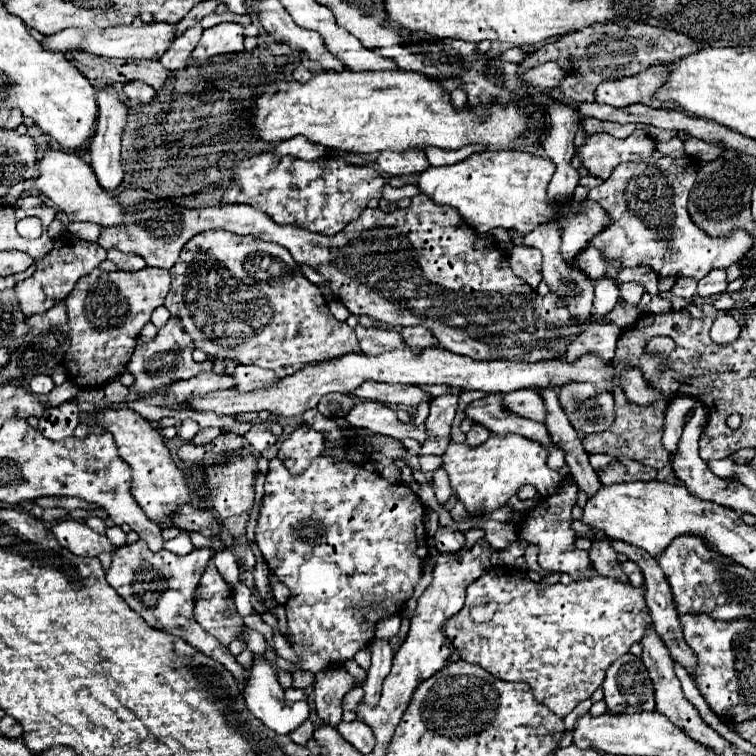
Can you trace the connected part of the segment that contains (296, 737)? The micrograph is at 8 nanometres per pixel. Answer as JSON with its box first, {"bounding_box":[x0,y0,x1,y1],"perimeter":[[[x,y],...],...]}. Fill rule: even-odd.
{"bounding_box":[290,720,314,746],"perimeter":[[[306,720],[300,728],[296,728],[296,730],[290,734],[290,738],[292,738],[294,742],[298,742],[300,746],[306,746],[306,742],[312,738],[312,730],[314,730],[314,724],[312,724],[310,720]]]}

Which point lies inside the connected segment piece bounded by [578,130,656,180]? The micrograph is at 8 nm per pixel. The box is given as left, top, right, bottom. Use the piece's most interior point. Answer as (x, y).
(601, 153)

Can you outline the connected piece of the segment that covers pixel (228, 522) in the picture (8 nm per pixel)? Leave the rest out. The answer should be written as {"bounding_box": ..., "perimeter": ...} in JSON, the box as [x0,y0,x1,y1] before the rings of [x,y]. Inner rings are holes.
{"bounding_box":[178,432,260,538],"perimeter":[[[228,432],[228,434],[220,434],[212,444],[206,446],[194,446],[194,444],[180,446],[178,458],[186,466],[200,464],[204,468],[206,492],[212,502],[212,508],[218,512],[222,528],[232,538],[240,538],[246,532],[248,514],[254,504],[254,474],[248,474],[248,468],[256,468],[256,460],[260,458],[260,452],[254,450],[244,440],[244,436]]]}

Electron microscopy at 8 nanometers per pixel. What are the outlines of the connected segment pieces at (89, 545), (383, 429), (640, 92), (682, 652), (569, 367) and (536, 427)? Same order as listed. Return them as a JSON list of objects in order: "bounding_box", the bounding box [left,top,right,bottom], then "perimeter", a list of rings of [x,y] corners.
[{"bounding_box":[52,520,118,558],"perimeter":[[[60,520],[52,528],[52,532],[58,538],[60,546],[68,548],[76,556],[96,558],[100,556],[100,552],[118,550],[118,546],[112,546],[106,536],[90,530],[84,522],[78,522],[78,520]]]},{"bounding_box":[346,402,426,442],"perimeter":[[[358,402],[354,406],[354,410],[346,416],[346,420],[350,422],[350,426],[354,428],[366,428],[372,434],[382,434],[382,436],[390,436],[396,440],[404,440],[404,438],[414,438],[416,442],[424,442],[426,438],[426,424],[420,426],[412,426],[412,424],[404,424],[396,418],[396,410],[392,410],[386,404],[380,402]]]},{"bounding_box":[596,64,680,110],"perimeter":[[[656,64],[634,76],[602,82],[596,90],[596,102],[608,104],[614,108],[626,108],[630,104],[646,104],[650,108],[680,110],[674,102],[660,102],[654,98],[656,90],[666,84],[668,74],[670,74],[670,68],[666,64]]]},{"bounding_box":[612,542,694,670],"perimeter":[[[612,542],[614,550],[616,552],[622,552],[626,554],[632,562],[638,564],[638,568],[642,570],[644,574],[644,584],[646,584],[646,604],[650,608],[650,616],[654,620],[654,630],[656,634],[662,638],[662,642],[668,646],[672,658],[676,662],[680,662],[684,668],[692,670],[694,668],[694,654],[690,654],[690,648],[686,646],[684,638],[682,638],[682,628],[680,628],[680,620],[678,620],[678,612],[676,612],[676,606],[674,606],[674,600],[672,600],[672,594],[670,594],[670,586],[666,582],[666,576],[662,574],[662,568],[658,566],[656,558],[650,558],[650,554],[642,554],[642,550],[634,548],[634,546],[626,546],[626,542]]]},{"bounding_box":[184,348,612,418],"perimeter":[[[410,348],[406,350],[392,350],[382,356],[368,356],[368,354],[346,354],[346,358],[338,358],[338,362],[318,362],[318,366],[306,366],[306,370],[298,370],[298,374],[286,376],[280,382],[254,390],[254,392],[240,392],[240,390],[222,390],[210,392],[198,398],[186,398],[184,404],[196,412],[216,412],[220,416],[238,416],[244,412],[270,412],[286,418],[296,418],[310,408],[318,406],[318,400],[330,392],[352,392],[362,384],[362,380],[370,378],[376,382],[388,384],[414,384],[414,386],[432,386],[432,384],[446,384],[446,386],[466,386],[468,390],[484,390],[484,392],[514,392],[520,388],[536,388],[536,386],[564,386],[566,382],[592,382],[598,390],[612,390],[612,364],[602,366],[598,358],[580,358],[574,364],[568,364],[564,358],[554,362],[474,362],[472,358],[450,354],[442,348],[424,350],[422,356],[414,356]]]},{"bounding_box":[466,394,564,470],"perimeter":[[[488,394],[486,398],[468,404],[466,418],[470,418],[474,424],[484,426],[486,430],[490,430],[500,438],[508,434],[520,434],[524,438],[536,440],[542,446],[546,446],[546,450],[550,450],[550,458],[548,458],[550,470],[558,470],[564,466],[564,454],[558,446],[550,442],[550,434],[546,426],[528,418],[518,418],[516,414],[502,410],[502,394]]]}]

